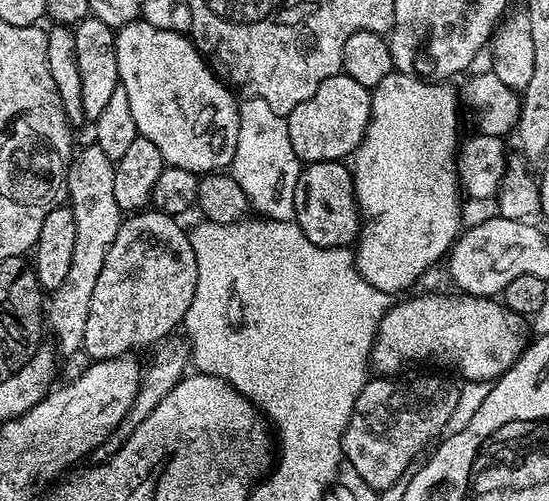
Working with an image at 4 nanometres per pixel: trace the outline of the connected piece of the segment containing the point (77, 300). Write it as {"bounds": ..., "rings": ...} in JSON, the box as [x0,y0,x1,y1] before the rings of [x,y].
{"bounds":[48,144,124,357],"rings":[[[90,144],[83,151],[81,149],[70,165],[66,186],[68,202],[73,210],[73,217],[76,218],[76,250],[72,250],[72,266],[68,270],[68,278],[64,278],[64,286],[55,290],[48,300],[48,328],[49,331],[50,328],[54,331],[54,336],[58,339],[57,351],[63,357],[82,347],[84,326],[88,322],[88,310],[92,307],[92,293],[100,278],[100,270],[104,270],[104,258],[108,258],[108,250],[112,242],[116,242],[116,234],[124,219],[124,212],[114,196],[115,167],[115,163],[97,144]]]}

